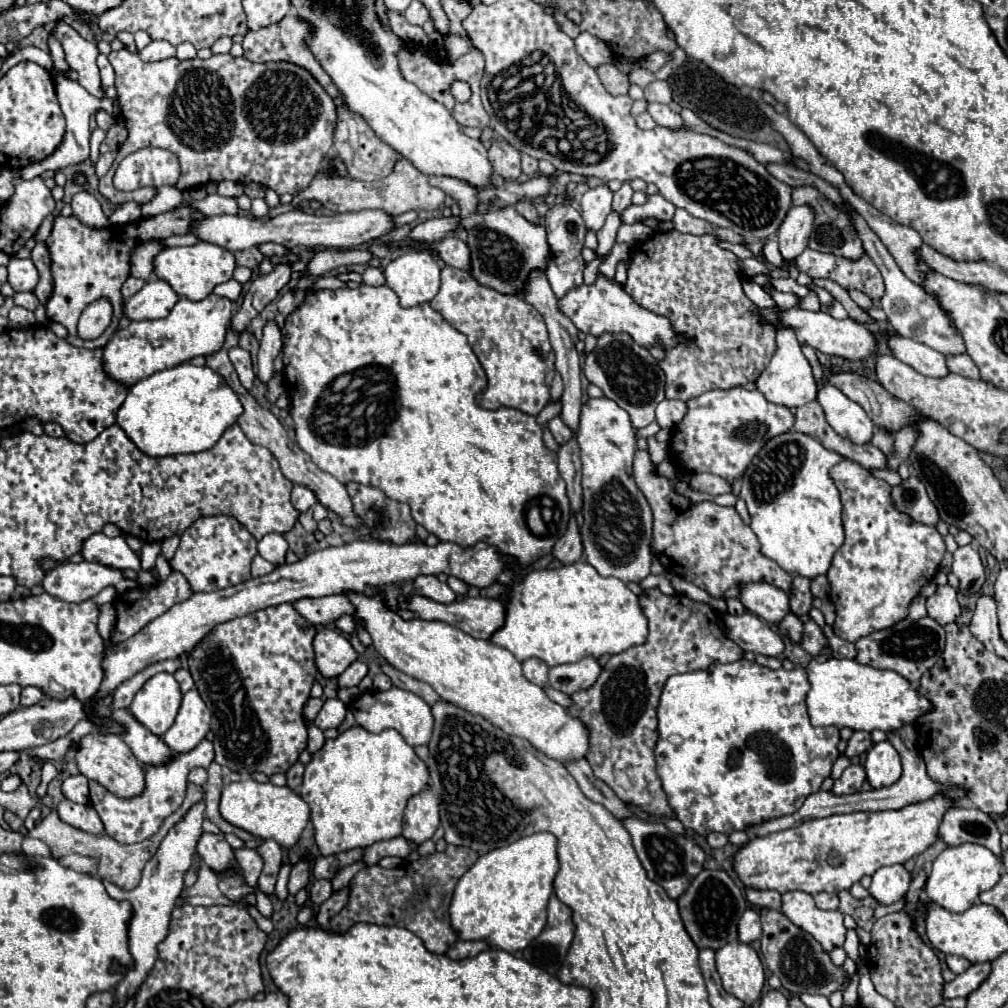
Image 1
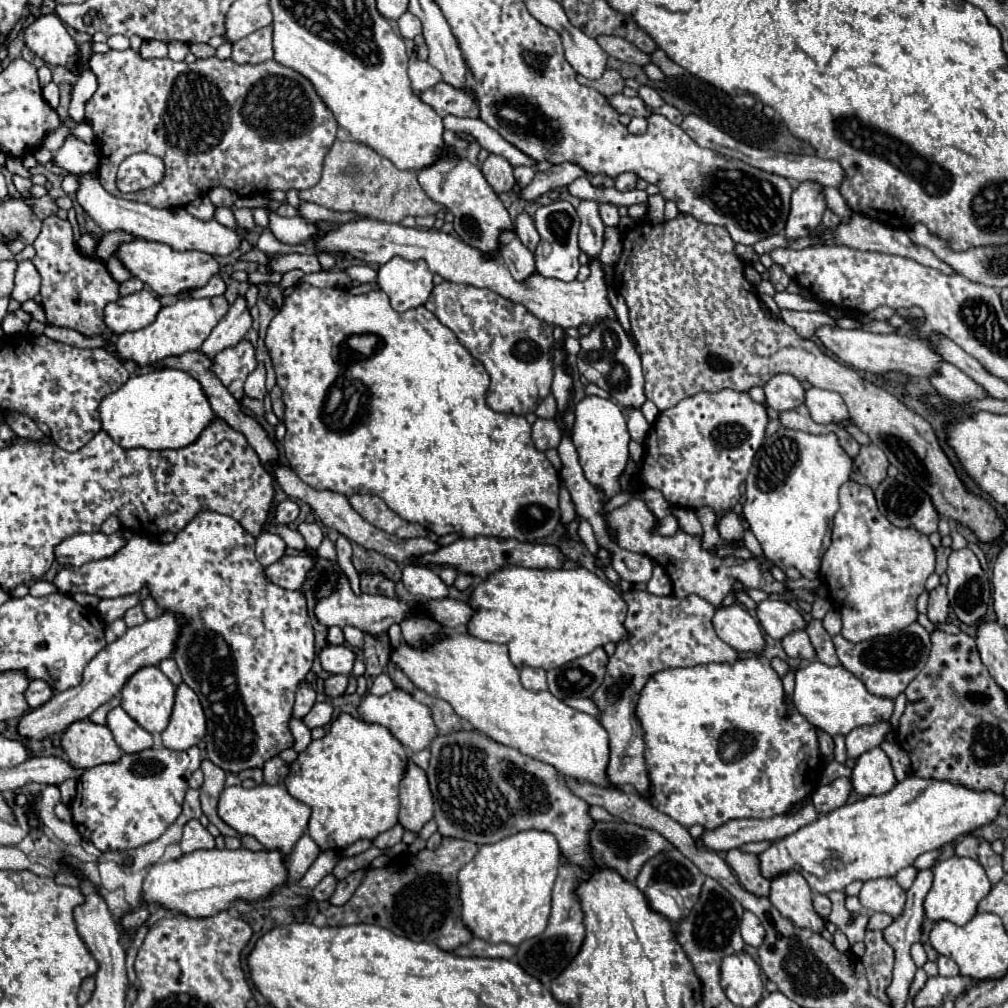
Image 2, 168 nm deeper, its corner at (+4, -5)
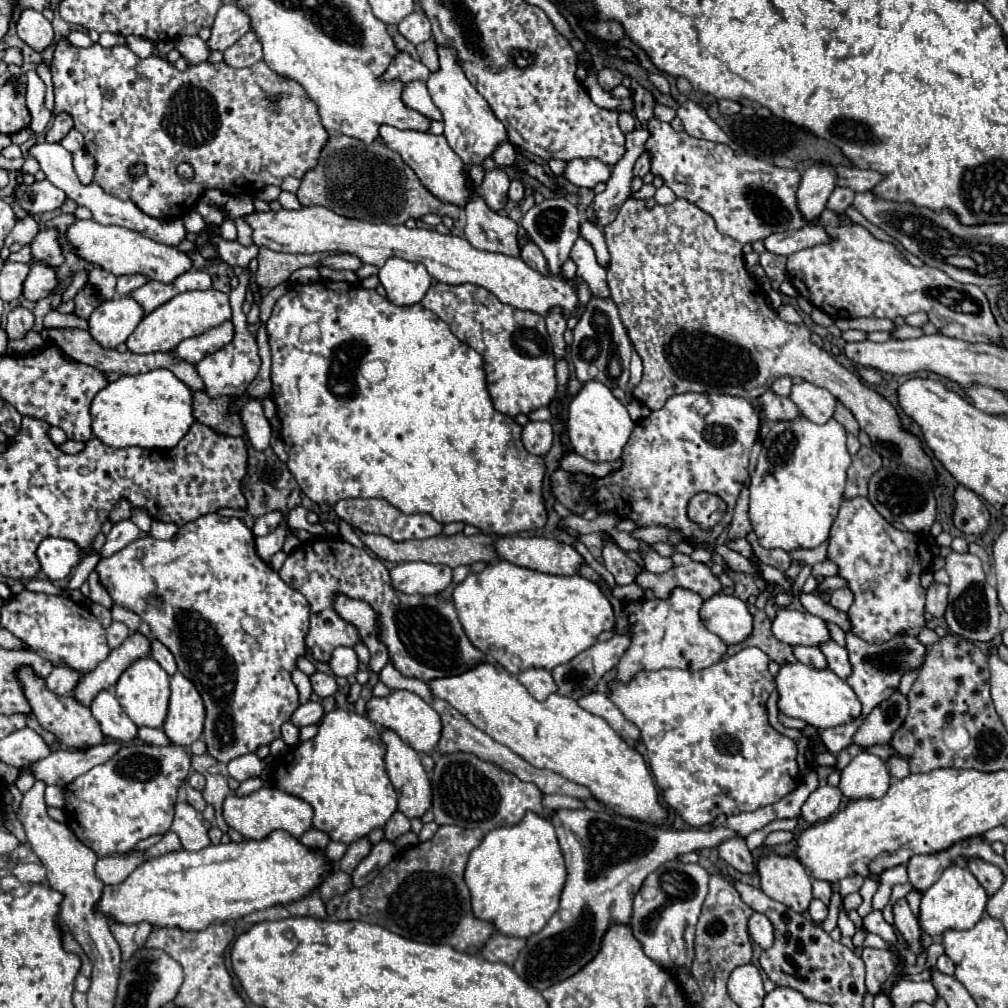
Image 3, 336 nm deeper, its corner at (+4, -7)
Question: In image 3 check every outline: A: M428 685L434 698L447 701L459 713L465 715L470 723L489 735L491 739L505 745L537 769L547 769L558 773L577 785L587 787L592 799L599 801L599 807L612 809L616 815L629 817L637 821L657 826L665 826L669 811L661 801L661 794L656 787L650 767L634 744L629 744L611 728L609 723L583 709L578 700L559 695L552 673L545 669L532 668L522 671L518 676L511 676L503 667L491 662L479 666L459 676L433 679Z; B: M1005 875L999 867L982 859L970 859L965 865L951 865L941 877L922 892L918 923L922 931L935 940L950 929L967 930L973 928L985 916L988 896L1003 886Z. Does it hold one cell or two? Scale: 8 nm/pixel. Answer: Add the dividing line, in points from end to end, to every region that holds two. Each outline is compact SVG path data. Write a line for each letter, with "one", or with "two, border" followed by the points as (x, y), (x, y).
A: two, border (516, 676), (518, 682), (538, 700), (543, 700), (552, 692), (556, 692)
B: two, border (965, 864), (976, 880), (988, 895)

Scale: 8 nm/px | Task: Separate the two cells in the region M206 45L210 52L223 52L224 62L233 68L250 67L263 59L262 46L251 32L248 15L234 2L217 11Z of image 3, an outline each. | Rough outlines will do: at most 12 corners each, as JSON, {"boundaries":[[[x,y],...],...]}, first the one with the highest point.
{"boundaries":[[[234,2],[211,25],[208,50],[225,52],[251,22]],[[251,30],[223,52],[233,68],[262,59],[262,46]]]}

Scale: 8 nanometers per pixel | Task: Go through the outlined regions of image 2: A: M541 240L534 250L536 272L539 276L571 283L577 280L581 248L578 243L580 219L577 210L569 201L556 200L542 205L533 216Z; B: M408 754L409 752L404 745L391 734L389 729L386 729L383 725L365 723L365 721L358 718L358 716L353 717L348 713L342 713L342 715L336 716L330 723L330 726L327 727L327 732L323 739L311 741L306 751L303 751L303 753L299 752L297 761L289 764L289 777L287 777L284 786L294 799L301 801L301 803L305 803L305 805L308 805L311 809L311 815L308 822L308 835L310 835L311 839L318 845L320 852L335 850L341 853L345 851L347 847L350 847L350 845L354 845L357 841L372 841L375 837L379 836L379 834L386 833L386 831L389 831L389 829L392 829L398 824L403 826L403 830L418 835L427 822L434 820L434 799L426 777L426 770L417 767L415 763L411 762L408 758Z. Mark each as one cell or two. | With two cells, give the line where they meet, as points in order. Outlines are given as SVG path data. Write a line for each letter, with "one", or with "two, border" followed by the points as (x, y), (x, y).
A: one
B: two, border (410, 760), (407, 763), (404, 777), (399, 784), (398, 823)

